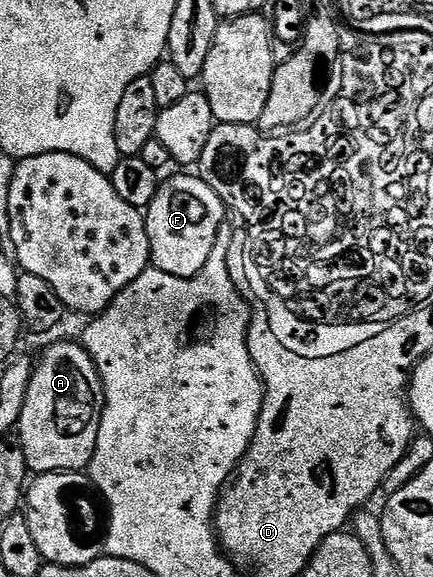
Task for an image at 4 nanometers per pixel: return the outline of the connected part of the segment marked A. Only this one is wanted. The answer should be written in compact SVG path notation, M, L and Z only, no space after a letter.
M78 340L59 341L56 345L49 346L44 351L43 358L37 361L33 368L24 409L17 424L17 436L24 449L28 470L36 474L86 470L95 450L102 414L103 380L99 377L95 360L88 355Z

